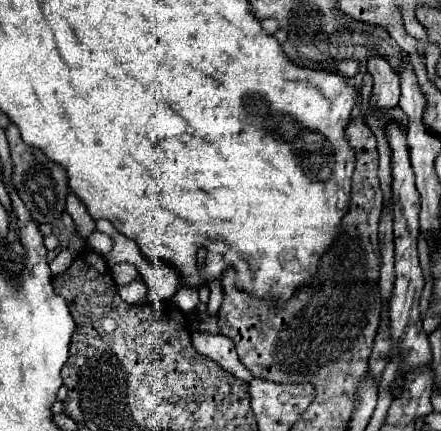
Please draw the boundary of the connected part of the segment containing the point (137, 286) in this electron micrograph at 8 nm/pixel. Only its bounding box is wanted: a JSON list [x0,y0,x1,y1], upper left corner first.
[119,278,149,304]

